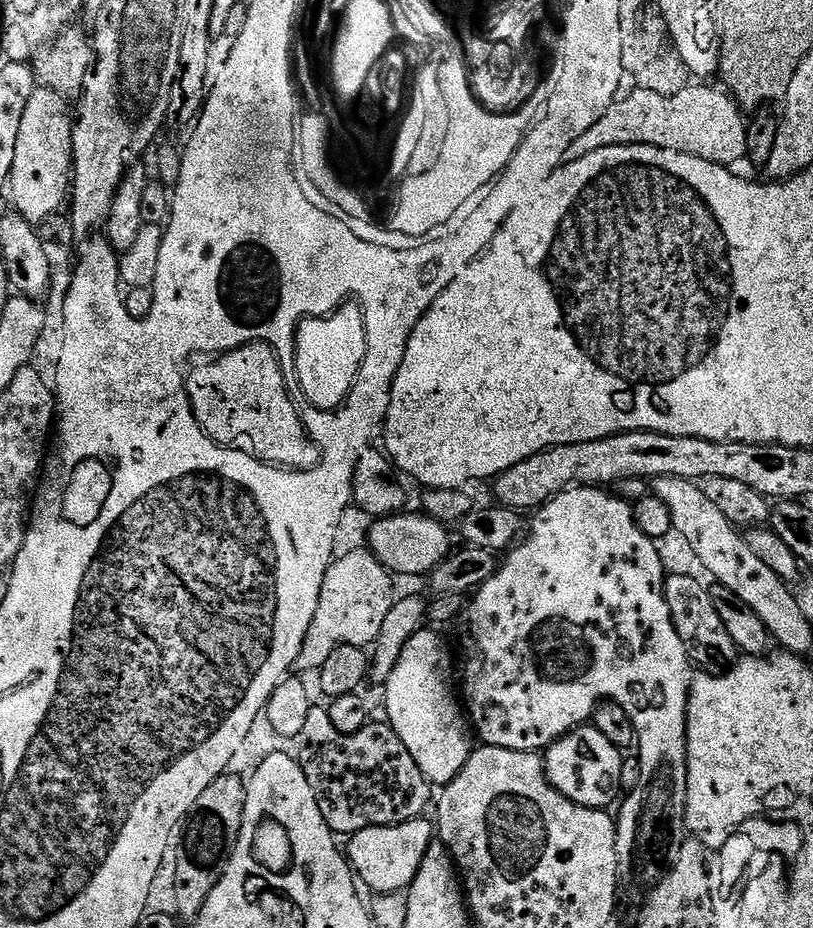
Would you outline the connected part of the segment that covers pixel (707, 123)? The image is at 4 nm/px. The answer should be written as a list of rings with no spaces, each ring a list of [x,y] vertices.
[[[708,84],[690,85],[684,94],[678,91],[665,95],[639,86],[634,90],[609,106],[606,114],[602,114],[582,138],[570,142],[565,161],[586,158],[586,154],[594,150],[619,144],[653,144],[655,148],[700,156],[725,166],[734,166],[732,164],[747,157],[748,124],[742,118],[740,106],[725,91],[710,88]]]

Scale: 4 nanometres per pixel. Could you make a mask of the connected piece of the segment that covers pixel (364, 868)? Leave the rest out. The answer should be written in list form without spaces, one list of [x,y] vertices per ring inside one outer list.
[[[427,819],[411,820],[401,824],[390,826],[374,826],[355,833],[346,847],[346,855],[358,877],[359,883],[368,888],[373,888],[376,894],[400,894],[405,891],[419,874],[419,868],[423,864],[424,856],[433,847],[434,828],[427,824]]]

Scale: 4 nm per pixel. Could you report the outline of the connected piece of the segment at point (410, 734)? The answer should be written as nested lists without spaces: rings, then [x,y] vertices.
[[[421,630],[413,634],[402,650],[401,657],[398,658],[395,670],[387,680],[388,693],[384,696],[385,702],[388,703],[386,720],[402,738],[402,742],[406,742],[410,754],[418,762],[424,777],[433,785],[446,786],[471,760],[474,743],[472,744],[473,737],[470,732],[468,737],[468,732],[464,729],[466,712],[462,707],[461,697],[459,700],[455,690],[452,689],[452,656],[448,653],[448,644],[436,633],[439,631],[428,631]]]

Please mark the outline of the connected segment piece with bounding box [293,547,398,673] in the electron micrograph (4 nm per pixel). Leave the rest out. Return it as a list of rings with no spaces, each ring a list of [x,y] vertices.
[[[367,547],[341,553],[333,559],[323,580],[322,594],[319,596],[318,610],[314,622],[307,632],[304,648],[293,664],[293,671],[319,671],[342,646],[368,648],[375,645],[384,627],[384,621],[397,602],[398,592],[393,573],[381,563]]]

